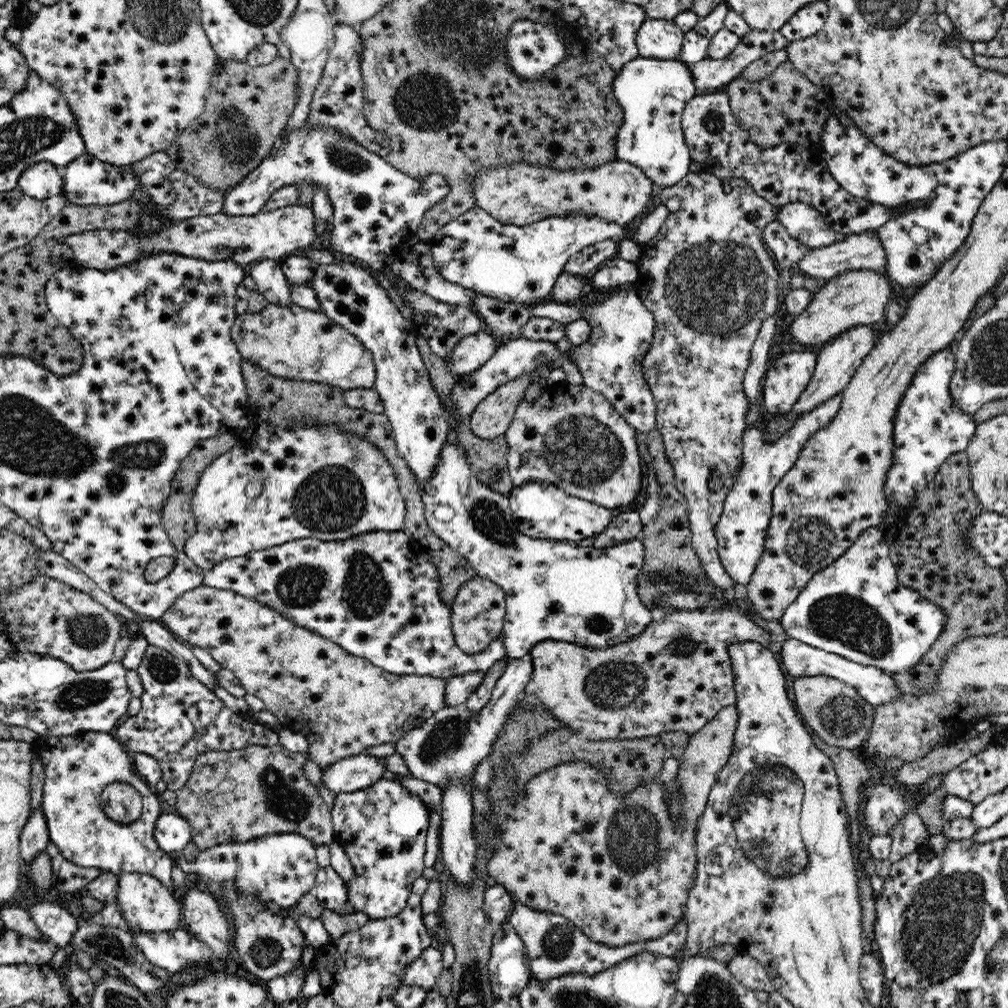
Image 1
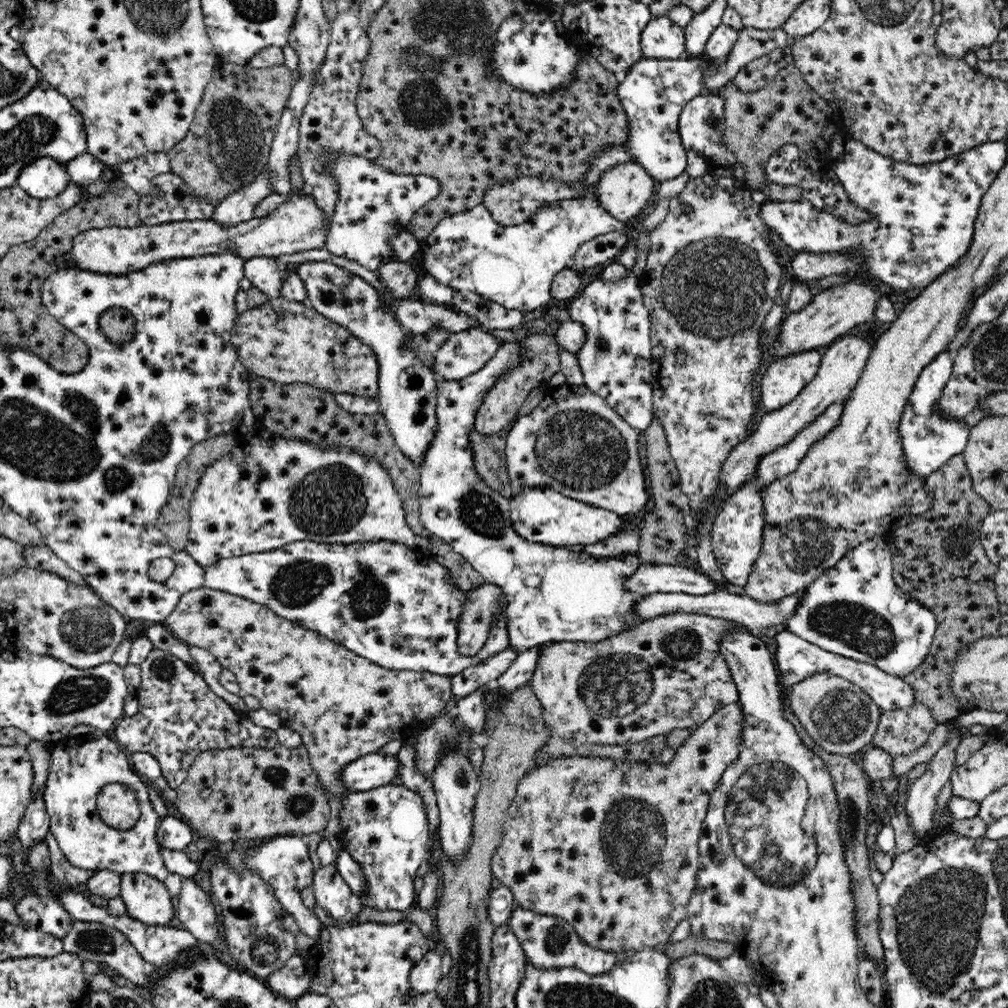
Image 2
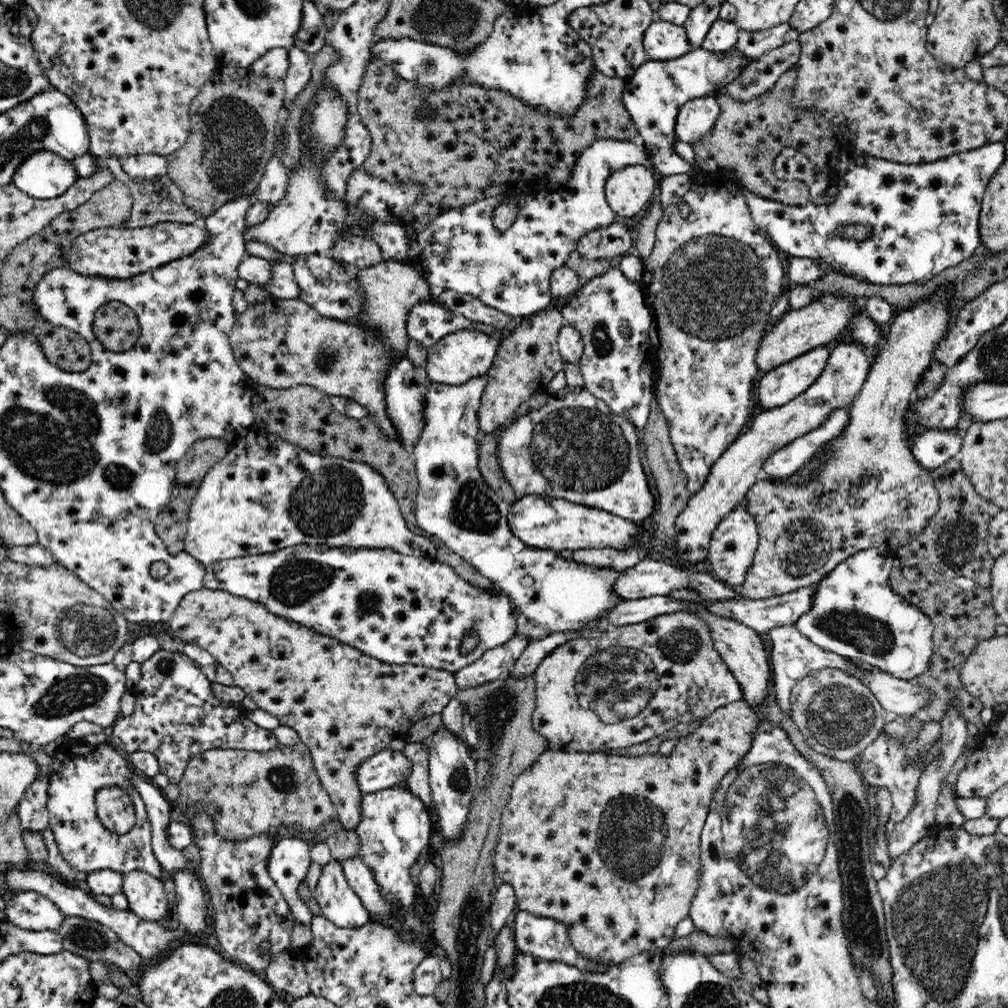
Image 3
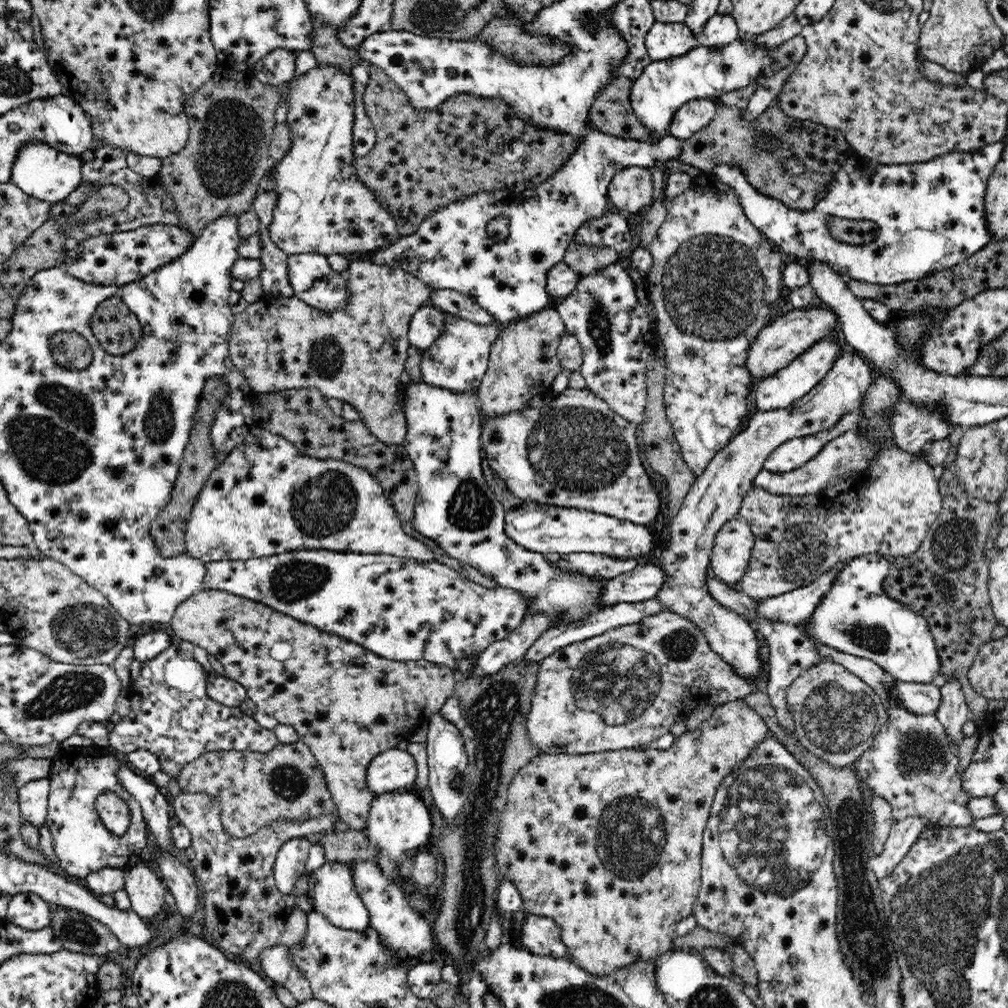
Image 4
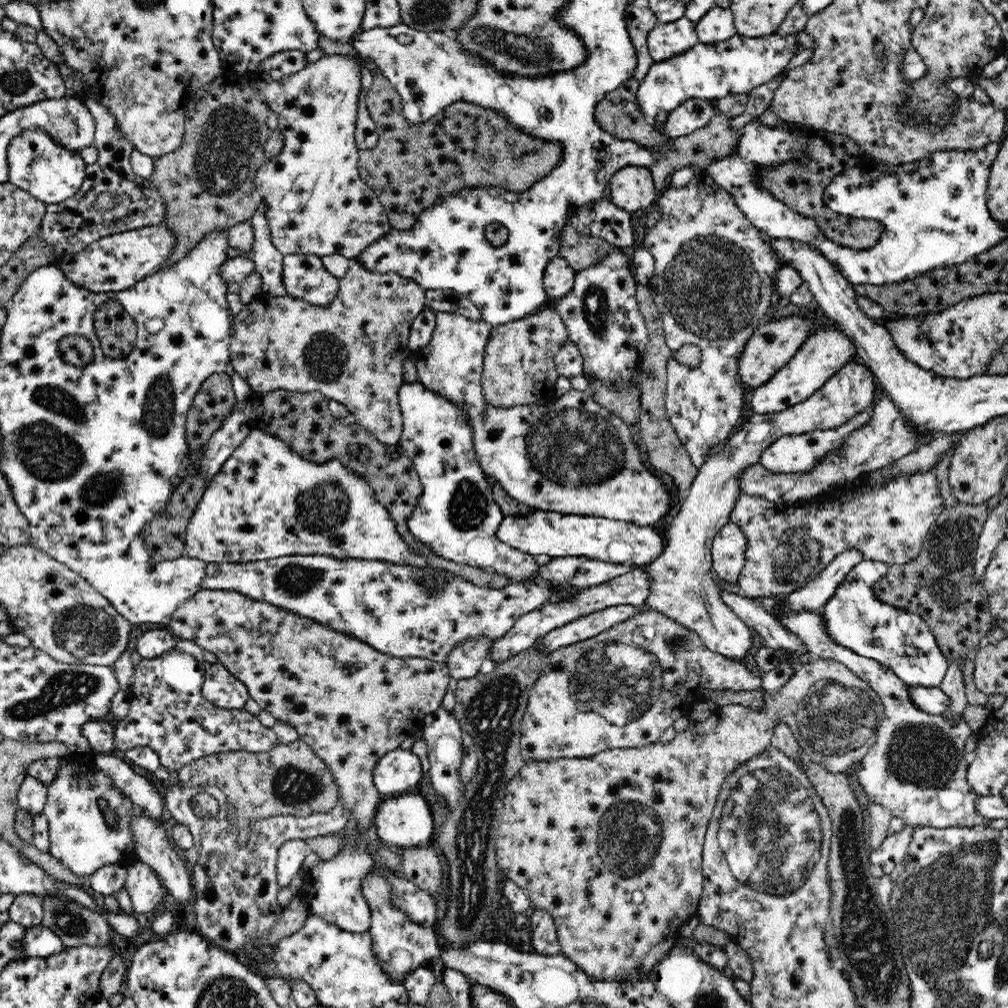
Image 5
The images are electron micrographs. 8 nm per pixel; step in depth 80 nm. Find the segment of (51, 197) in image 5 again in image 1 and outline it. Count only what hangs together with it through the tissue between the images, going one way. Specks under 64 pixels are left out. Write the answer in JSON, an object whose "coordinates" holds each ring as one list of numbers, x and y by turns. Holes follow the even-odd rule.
{"coordinates":[[42,161,26,168,17,186,30,198,46,200,63,192,63,175,61,169]]}

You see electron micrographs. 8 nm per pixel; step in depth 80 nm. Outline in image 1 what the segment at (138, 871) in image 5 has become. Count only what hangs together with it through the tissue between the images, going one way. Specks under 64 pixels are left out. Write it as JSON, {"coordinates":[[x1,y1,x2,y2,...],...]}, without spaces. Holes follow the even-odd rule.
{"coordinates":[[123,872,115,902,123,914,124,922,139,932,172,932,184,928,182,905,174,898,173,891,166,888,157,878,138,872]]}

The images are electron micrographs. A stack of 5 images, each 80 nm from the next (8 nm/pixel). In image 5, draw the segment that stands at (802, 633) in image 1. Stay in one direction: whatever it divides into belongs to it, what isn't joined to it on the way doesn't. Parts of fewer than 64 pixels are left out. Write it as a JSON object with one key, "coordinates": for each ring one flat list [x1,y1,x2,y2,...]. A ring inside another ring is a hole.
{"coordinates":[[862,559,847,572,846,578,821,609,826,632,836,644,889,668,907,685,938,687,949,662,930,627,918,614,895,608,874,595,874,584,888,572,888,568,888,563]]}

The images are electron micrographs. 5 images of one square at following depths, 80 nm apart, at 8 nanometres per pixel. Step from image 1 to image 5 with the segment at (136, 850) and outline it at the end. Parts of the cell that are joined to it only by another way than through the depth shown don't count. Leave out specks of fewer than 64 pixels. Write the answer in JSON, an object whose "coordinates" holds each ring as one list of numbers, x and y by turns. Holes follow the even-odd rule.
{"coordinates":[[95,752,79,760,79,774,83,776,76,786,48,786,43,815,49,822,50,854,69,868,76,876,91,875,108,864,130,865,138,861,133,856,132,829,133,800,126,796,102,769,96,766],[106,799,116,813,116,828,110,828,99,809,97,800]]}

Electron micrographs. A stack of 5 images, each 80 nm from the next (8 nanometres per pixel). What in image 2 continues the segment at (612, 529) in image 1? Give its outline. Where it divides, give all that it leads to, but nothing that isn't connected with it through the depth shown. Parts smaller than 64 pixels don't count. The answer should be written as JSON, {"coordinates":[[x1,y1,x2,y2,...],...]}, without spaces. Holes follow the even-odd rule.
{"coordinates":[[623,519,623,527,618,531,618,534,606,538,605,541,584,546,582,552,586,552,596,559,609,559,612,557,615,559,628,553,638,555,641,538,638,531,638,522,635,519]]}

